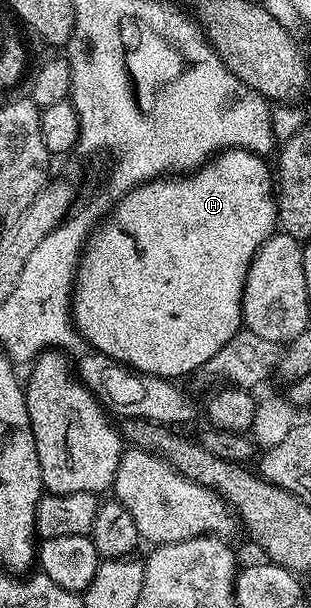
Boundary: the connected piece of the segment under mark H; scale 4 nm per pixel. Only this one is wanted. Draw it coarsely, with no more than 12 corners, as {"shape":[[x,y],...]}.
{"shape":[[225,148],[84,243],[71,318],[159,378],[242,329],[274,170]]}

